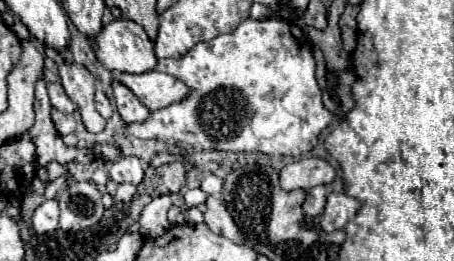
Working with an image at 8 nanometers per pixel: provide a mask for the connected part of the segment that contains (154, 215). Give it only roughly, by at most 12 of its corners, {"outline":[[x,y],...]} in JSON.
{"outline":[[171,194],[153,198],[141,212],[139,232],[157,238],[169,230]]}

